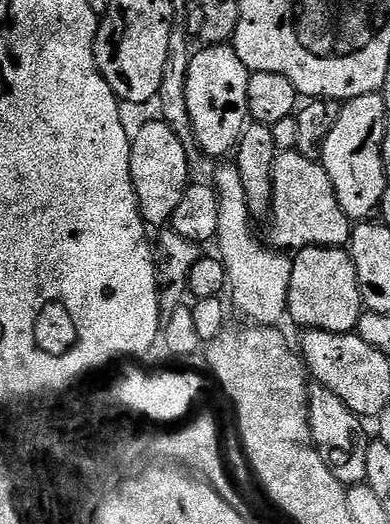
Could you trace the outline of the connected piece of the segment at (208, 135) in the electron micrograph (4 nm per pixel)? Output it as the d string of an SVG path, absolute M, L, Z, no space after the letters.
M225 44L223 46L204 46L200 48L200 51L195 51L192 54L192 59L188 65L188 79L186 80L186 108L190 112L190 124L194 128L194 136L198 140L200 145L200 153L205 159L207 158L220 158L216 160L224 160L224 158L233 153L236 147L240 144L240 137L244 135L244 127L249 125L250 115L248 113L248 79L250 77L250 72L242 64L242 60L236 54L235 49L231 45Z

